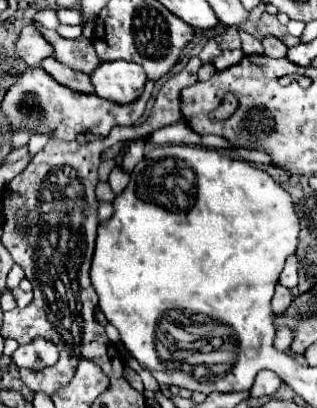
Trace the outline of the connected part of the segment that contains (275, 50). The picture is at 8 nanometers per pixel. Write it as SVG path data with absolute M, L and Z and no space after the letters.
M273 35L263 37L261 43L263 43L263 53L265 53L267 57L279 59L279 57L285 57L285 55L287 55L287 45L285 45L281 39L273 37Z

